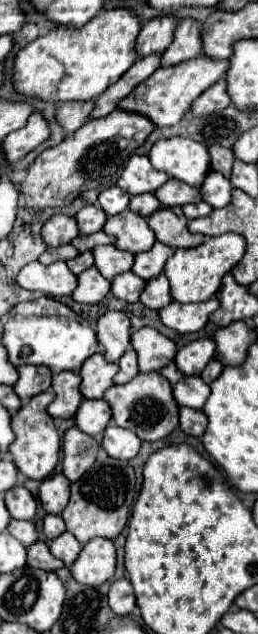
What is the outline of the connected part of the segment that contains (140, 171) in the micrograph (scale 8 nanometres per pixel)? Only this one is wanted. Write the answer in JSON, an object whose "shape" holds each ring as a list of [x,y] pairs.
{"shape":[[[131,156],[123,174],[117,180],[117,186],[133,196],[145,194],[145,192],[155,192],[169,180],[169,174],[159,172],[151,166],[147,156]]]}

